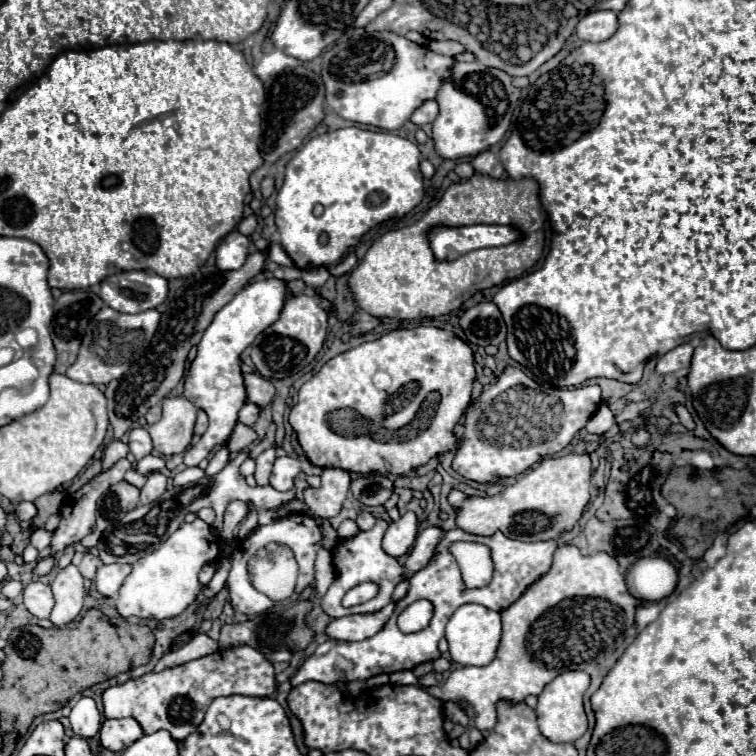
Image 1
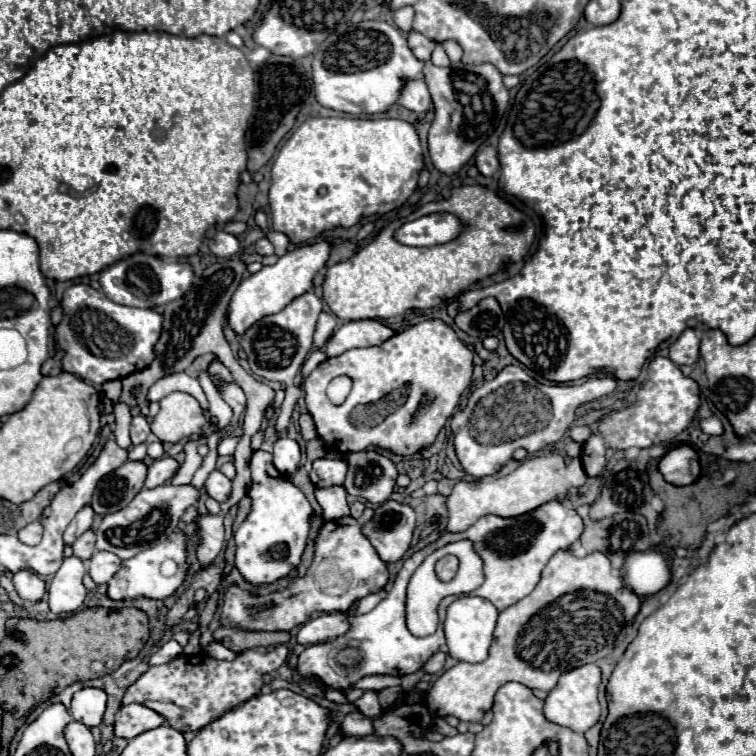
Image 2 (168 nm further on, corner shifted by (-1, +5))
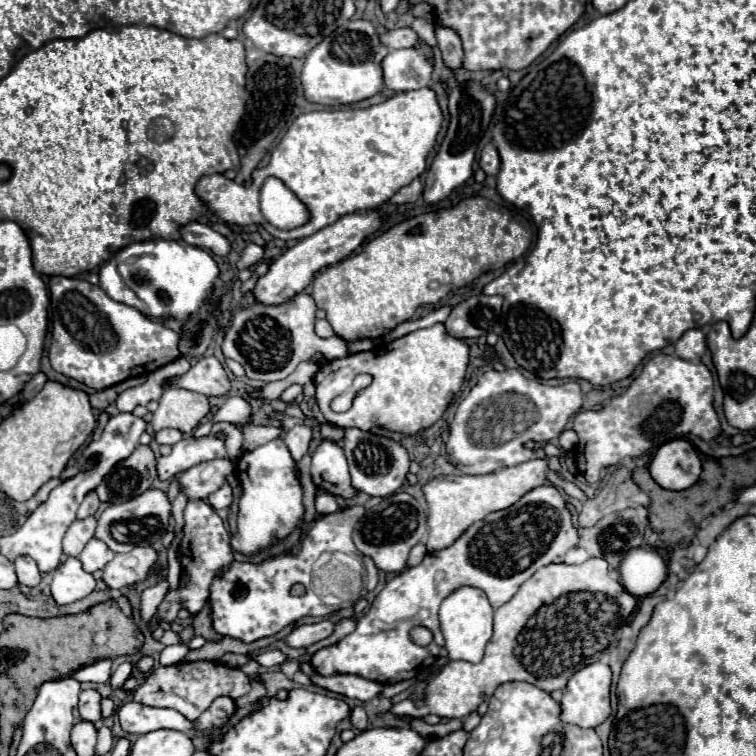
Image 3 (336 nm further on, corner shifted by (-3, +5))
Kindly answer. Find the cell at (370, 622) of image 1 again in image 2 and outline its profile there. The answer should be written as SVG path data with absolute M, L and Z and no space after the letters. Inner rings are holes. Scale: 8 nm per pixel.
M328 613L320 615L316 619L306 621L296 639L300 645L314 645L314 643L324 643L330 639L336 639L348 631L348 617L344 613Z

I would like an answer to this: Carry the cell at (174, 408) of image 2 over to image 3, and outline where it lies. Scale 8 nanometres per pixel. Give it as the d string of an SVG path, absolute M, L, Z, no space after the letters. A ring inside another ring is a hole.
M170 387L160 397L160 405L152 415L152 429L160 431L170 427L182 433L192 433L198 423L208 415L208 411L210 405L206 395Z

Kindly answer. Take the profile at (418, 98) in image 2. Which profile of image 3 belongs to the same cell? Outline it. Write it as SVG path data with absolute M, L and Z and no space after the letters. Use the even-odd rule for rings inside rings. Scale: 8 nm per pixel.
M422 45L418 49L390 51L382 63L386 87L396 93L428 87L432 81L430 79L432 75L430 51L432 49L428 45Z

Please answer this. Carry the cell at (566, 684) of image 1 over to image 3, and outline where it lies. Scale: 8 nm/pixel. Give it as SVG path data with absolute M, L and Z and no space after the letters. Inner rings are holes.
M592 663L584 669L580 669L564 687L564 697L560 701L560 721L562 723L572 723L578 727L598 727L600 723L606 721L610 715L610 681L612 681L612 671L604 663Z

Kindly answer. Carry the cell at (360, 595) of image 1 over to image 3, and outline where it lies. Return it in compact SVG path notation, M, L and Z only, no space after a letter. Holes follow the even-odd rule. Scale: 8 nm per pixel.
M542 485L526 493L518 503L504 511L494 511L488 517L472 523L454 545L426 553L422 563L398 573L374 599L370 611L358 621L356 629L342 637L340 643L320 649L312 655L312 667L320 675L350 673L378 683L398 683L416 677L422 669L434 665L444 647L440 633L438 609L440 603L460 587L482 589L490 605L498 609L510 601L520 585L528 581L540 567L562 563L566 553L576 547L580 533L572 523L572 513L564 497L552 485ZM412 627L428 627L434 641L426 647L410 639Z

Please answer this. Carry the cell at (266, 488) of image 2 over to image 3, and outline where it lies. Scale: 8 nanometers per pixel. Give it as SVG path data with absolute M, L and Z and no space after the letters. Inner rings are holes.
M274 439L254 451L246 451L236 465L236 475L244 493L240 499L238 533L232 537L234 551L254 555L296 531L304 519L302 487L296 475L296 463L282 439Z

